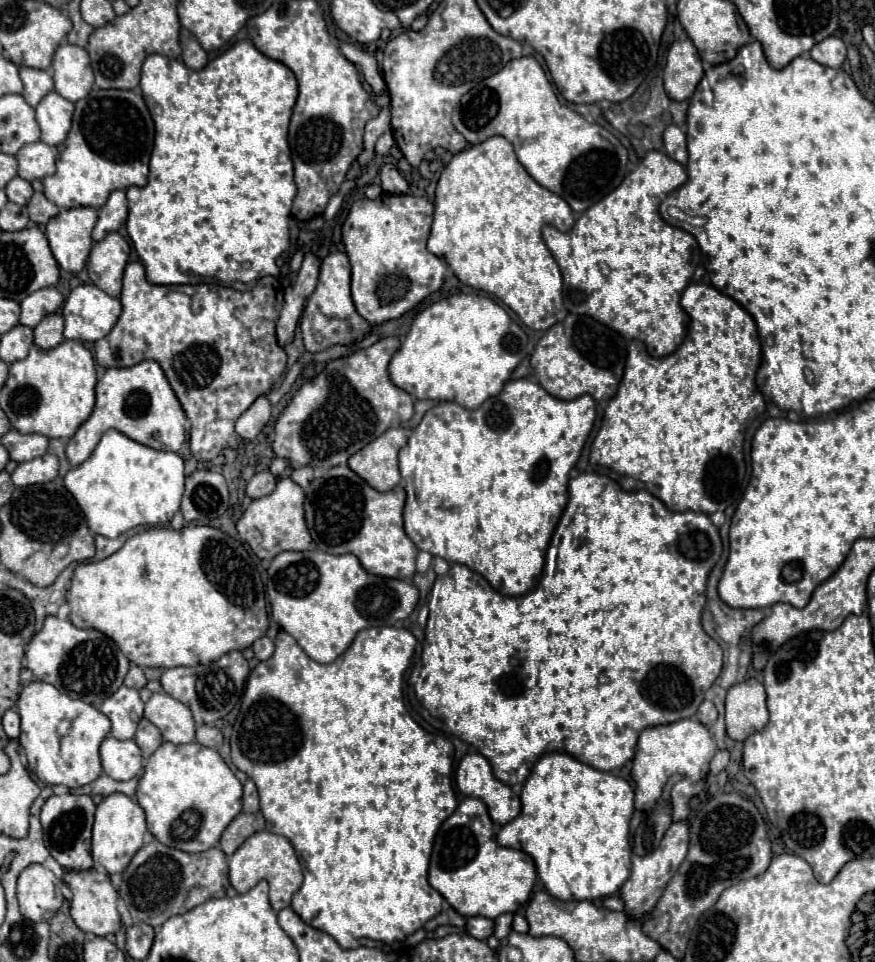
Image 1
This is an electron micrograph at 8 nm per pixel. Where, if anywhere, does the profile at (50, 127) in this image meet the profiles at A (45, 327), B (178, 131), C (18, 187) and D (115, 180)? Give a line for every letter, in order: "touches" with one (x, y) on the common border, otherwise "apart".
A: apart
B: apart
C: apart
D: touches (71, 124)

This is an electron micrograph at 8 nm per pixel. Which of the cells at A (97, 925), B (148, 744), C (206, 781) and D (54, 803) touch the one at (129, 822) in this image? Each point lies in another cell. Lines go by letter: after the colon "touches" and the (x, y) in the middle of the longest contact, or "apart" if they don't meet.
A: touches (105, 871)
B: apart
C: touches (144, 813)
D: touches (91, 838)

